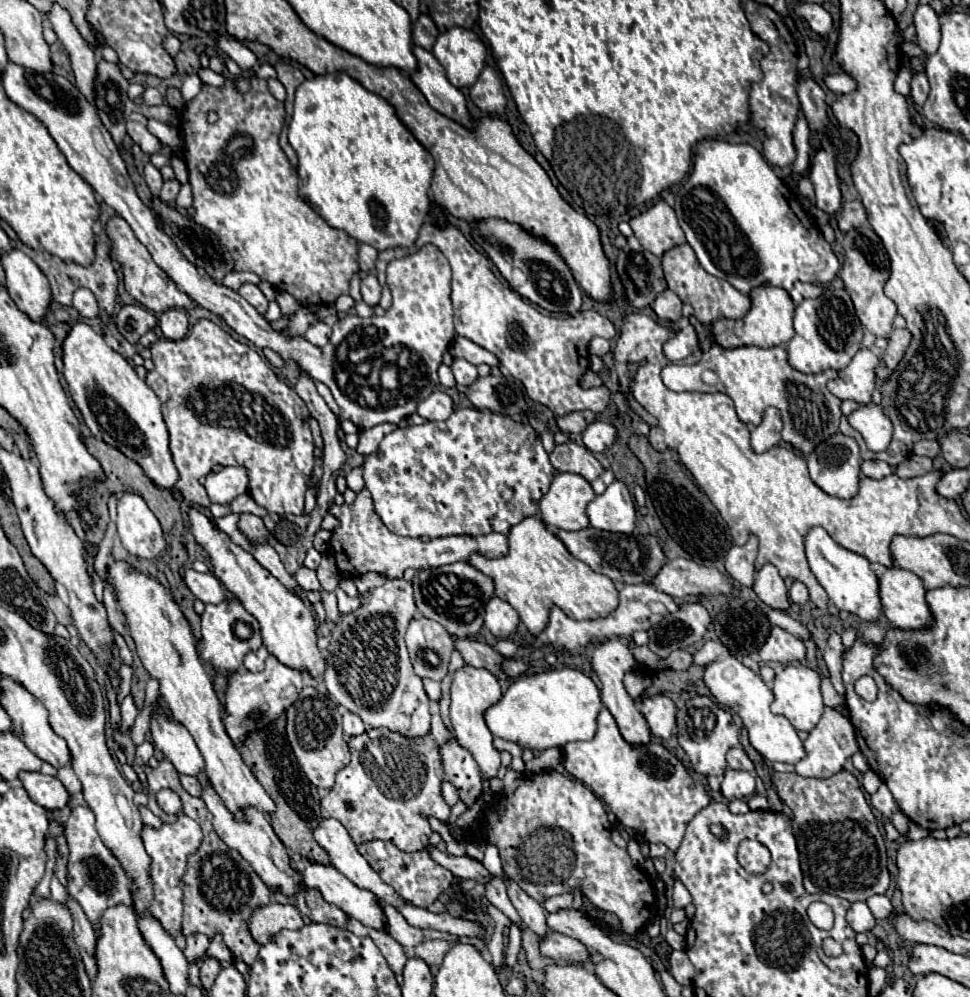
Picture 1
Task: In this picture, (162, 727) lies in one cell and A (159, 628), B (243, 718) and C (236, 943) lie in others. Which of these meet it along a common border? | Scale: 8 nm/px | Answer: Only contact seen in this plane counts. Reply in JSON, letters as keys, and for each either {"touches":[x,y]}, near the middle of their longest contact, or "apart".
{"A":{"touches":[193,741]},"B":"apart","C":{"touches":[172,764]}}

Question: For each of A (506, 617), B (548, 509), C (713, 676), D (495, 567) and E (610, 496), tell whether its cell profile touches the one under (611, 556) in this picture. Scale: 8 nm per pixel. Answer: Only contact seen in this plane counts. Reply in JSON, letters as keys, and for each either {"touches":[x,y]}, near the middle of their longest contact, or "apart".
{"A":"apart","B":{"touches":[573,530]},"C":"apart","D":{"touches":[584,561]},"E":{"touches":[611,531]}}

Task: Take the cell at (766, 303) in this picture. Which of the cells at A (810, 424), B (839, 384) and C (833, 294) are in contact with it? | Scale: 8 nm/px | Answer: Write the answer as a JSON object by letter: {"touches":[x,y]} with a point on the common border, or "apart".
{"A":{"touches":[747,345]},"B":"apart","C":{"touches":[792,324]}}

